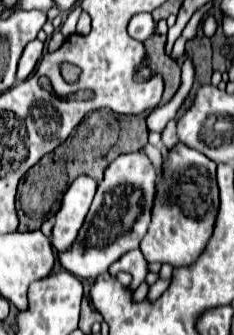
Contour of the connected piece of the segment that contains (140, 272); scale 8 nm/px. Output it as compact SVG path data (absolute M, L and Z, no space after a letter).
M135 249L135 251L129 251L127 255L123 255L119 261L115 261L107 271L109 271L111 275L115 275L115 273L119 273L119 271L131 273L131 275L133 275L133 281L131 281L129 289L137 289L137 287L141 285L141 281L145 279L145 275L147 275L147 261L145 261L145 257L141 255L141 251Z

